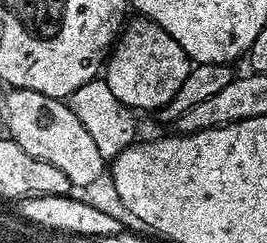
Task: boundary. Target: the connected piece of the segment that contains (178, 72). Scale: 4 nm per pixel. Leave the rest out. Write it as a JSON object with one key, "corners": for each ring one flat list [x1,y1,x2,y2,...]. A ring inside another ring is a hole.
{"corners":[[147,18,129,19,117,41,112,45,102,69,102,79,109,84,118,102,131,110,153,108,159,110,178,94,182,82,186,82,190,61,186,50]]}

